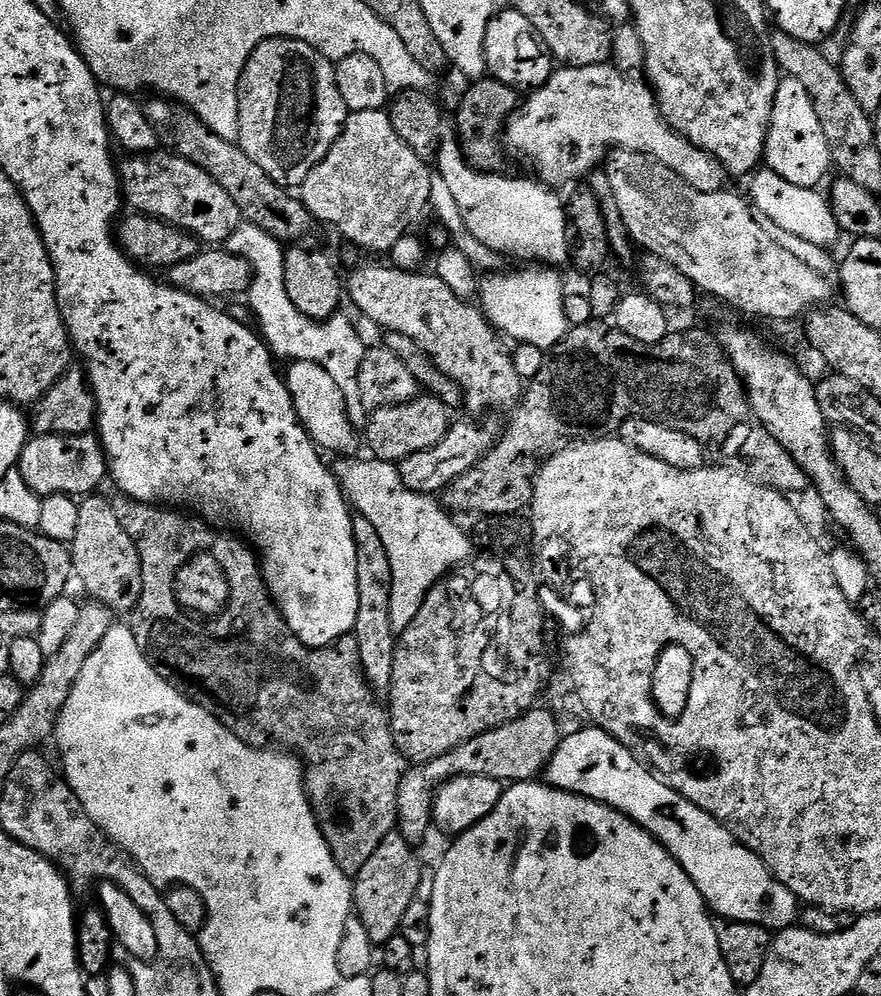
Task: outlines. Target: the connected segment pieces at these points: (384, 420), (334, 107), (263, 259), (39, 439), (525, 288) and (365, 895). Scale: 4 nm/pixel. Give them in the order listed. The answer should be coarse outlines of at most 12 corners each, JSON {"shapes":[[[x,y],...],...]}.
{"shapes":[[[435,395],[375,409],[368,448],[399,462],[436,448],[450,410]],[[300,40],[250,54],[238,147],[285,190],[330,154],[349,110]],[[244,222],[226,241],[252,266],[246,299],[269,349],[325,368],[359,409],[366,344],[343,314],[290,302],[279,240]],[[29,439],[18,469],[38,497],[91,496],[109,475],[99,439]],[[558,271],[490,278],[481,311],[543,352],[570,330]],[[399,834],[355,873],[354,916],[373,945],[399,933],[420,864]]]}

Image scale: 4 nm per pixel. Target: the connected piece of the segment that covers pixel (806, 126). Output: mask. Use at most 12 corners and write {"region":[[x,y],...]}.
{"region":[[781,79],[764,143],[767,171],[821,187],[833,167],[802,82]]}

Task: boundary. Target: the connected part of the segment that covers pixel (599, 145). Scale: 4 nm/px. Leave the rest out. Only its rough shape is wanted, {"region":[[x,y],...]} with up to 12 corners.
{"region":[[568,68],[508,117],[505,151],[556,190],[611,146],[700,193],[721,164],[665,123],[647,85]]}

